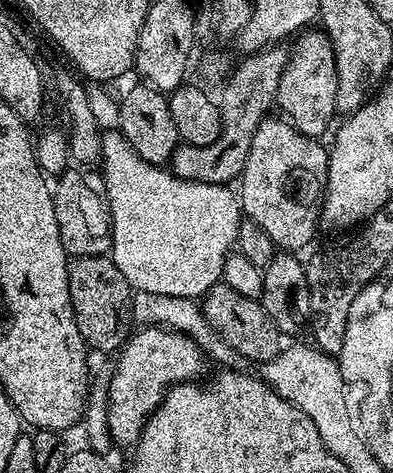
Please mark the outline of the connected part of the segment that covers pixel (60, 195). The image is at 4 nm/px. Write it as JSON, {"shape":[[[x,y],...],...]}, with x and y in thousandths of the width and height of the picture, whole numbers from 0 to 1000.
{"shape":[[[173,357],[148,378],[130,423],[145,450],[150,499],[173,541],[272,539],[282,526],[282,425],[272,419],[272,389],[260,368]]]}

